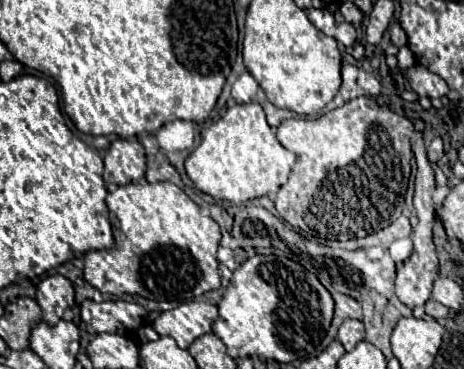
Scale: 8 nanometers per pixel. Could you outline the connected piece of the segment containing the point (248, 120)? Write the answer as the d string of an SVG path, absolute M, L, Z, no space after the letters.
M234 104L228 112L206 130L200 130L200 144L184 160L192 184L216 200L244 204L252 198L276 194L288 180L296 156L288 152L268 126L260 104Z

